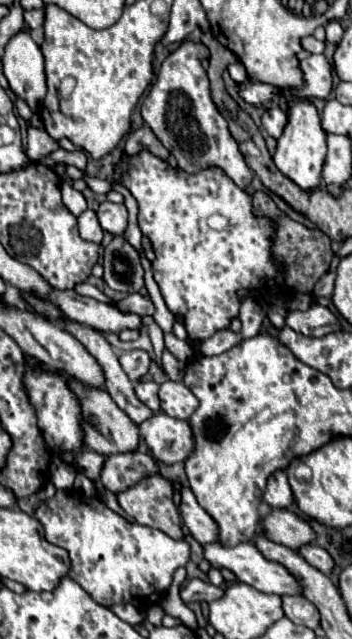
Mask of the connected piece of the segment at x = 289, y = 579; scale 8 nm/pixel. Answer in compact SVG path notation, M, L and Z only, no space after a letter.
M209 543L203 549L205 549L205 559L213 567L217 567L217 569L225 567L225 569L233 571L239 581L255 587L261 593L275 593L275 595L281 595L281 597L283 595L303 595L303 587L301 587L299 579L293 573L289 573L281 563L269 561L253 543L241 543L241 545L235 545L235 547L223 547L223 545L217 545L217 543Z

